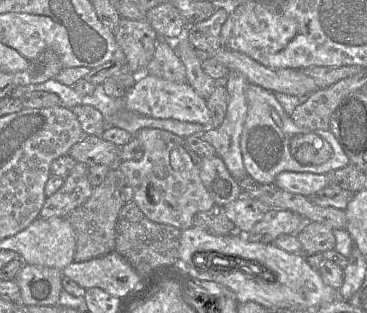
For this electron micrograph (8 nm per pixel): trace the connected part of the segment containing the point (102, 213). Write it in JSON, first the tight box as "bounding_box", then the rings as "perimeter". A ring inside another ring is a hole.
{"bounding_box":[68,168,129,262],"perimeter":[[[119,168],[110,170],[105,180],[94,188],[92,195],[79,207],[69,213],[68,221],[75,231],[76,248],[74,262],[84,262],[115,251],[116,224],[122,207],[123,186],[129,184]]]}

